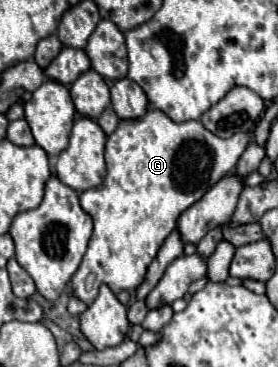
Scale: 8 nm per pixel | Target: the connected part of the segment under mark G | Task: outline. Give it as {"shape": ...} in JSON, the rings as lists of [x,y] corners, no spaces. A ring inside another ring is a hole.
{"shape":[[[148,110],[140,120],[122,120],[106,142],[108,174],[104,182],[98,188],[80,194],[80,206],[92,218],[94,232],[90,236],[84,260],[70,280],[74,298],[86,304],[94,302],[100,284],[108,284],[114,294],[120,290],[136,290],[142,284],[146,268],[154,260],[164,238],[176,228],[178,216],[198,202],[222,176],[230,174],[246,146],[252,142],[252,132],[240,132],[232,138],[218,138],[212,132],[206,132],[198,120],[176,124],[158,110]]]}

